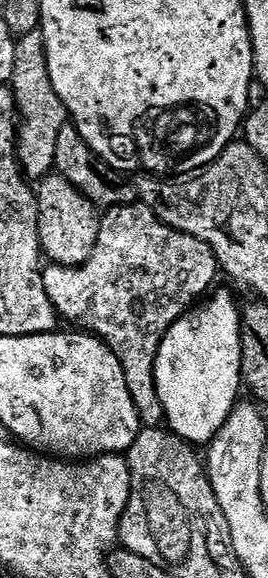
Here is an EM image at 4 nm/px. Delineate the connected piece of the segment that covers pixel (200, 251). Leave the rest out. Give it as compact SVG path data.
M118 205L115 209L106 210L102 214L97 235L97 247L93 255L83 265L48 264L43 269L45 295L49 295L49 303L68 326L79 331L86 331L92 337L104 341L117 355L121 367L125 371L125 383L129 387L129 395L133 395L133 403L139 412L139 423L143 427L159 427L164 424L161 395L157 395L155 382L155 364L157 351L164 335L178 317L182 317L188 309L200 300L199 297L215 281L217 262L211 246L193 235L185 235L169 227L148 205Z

